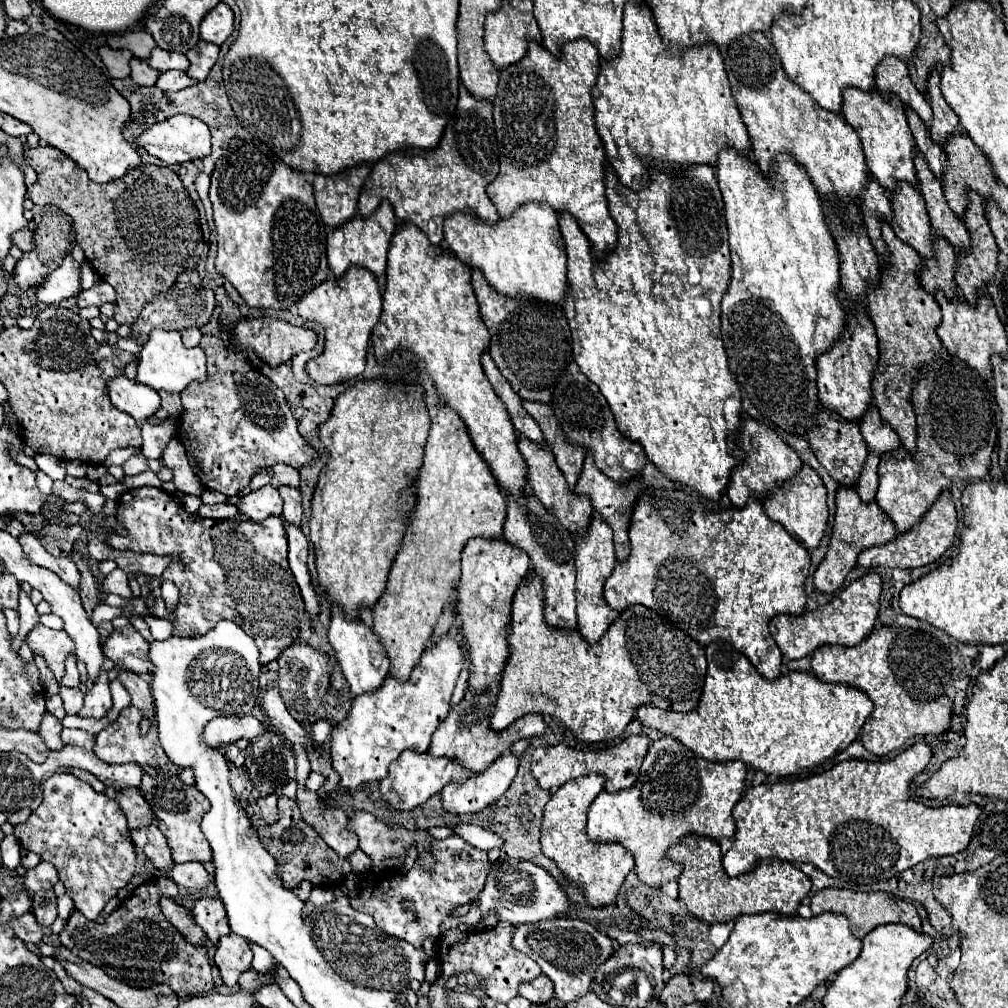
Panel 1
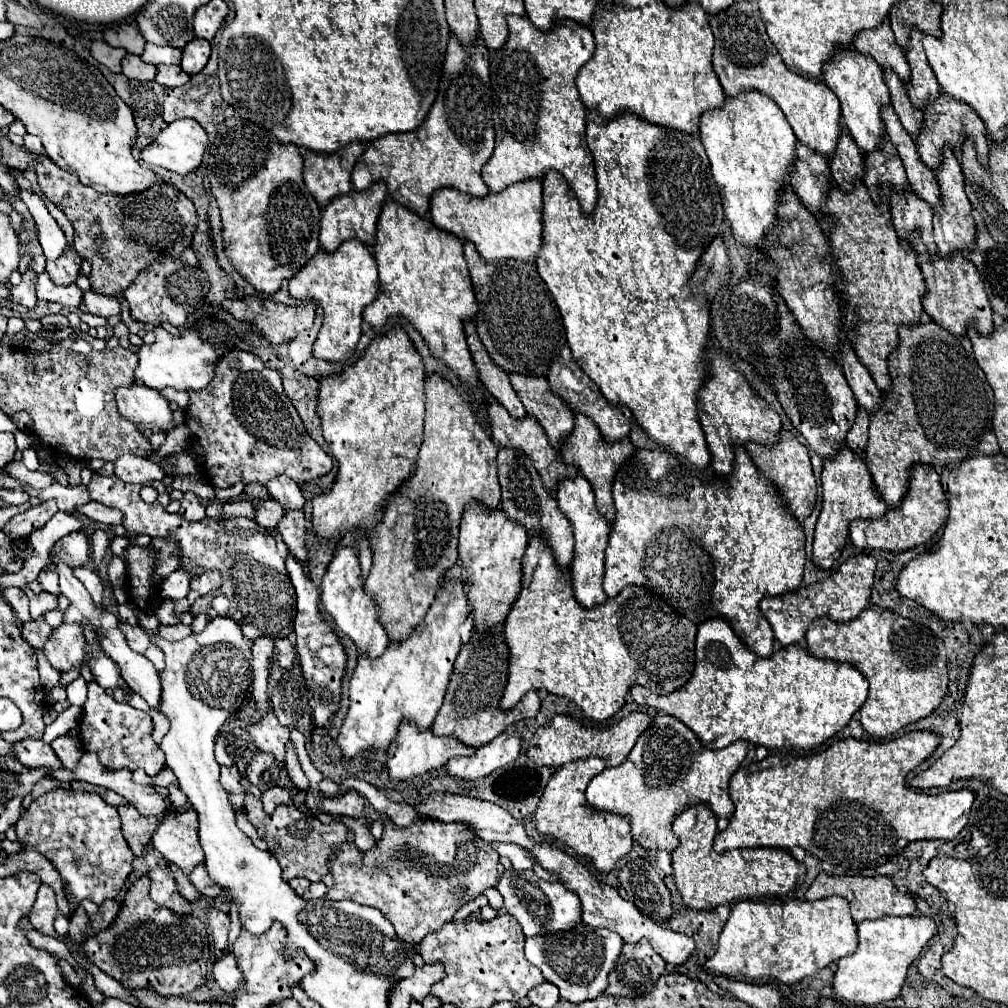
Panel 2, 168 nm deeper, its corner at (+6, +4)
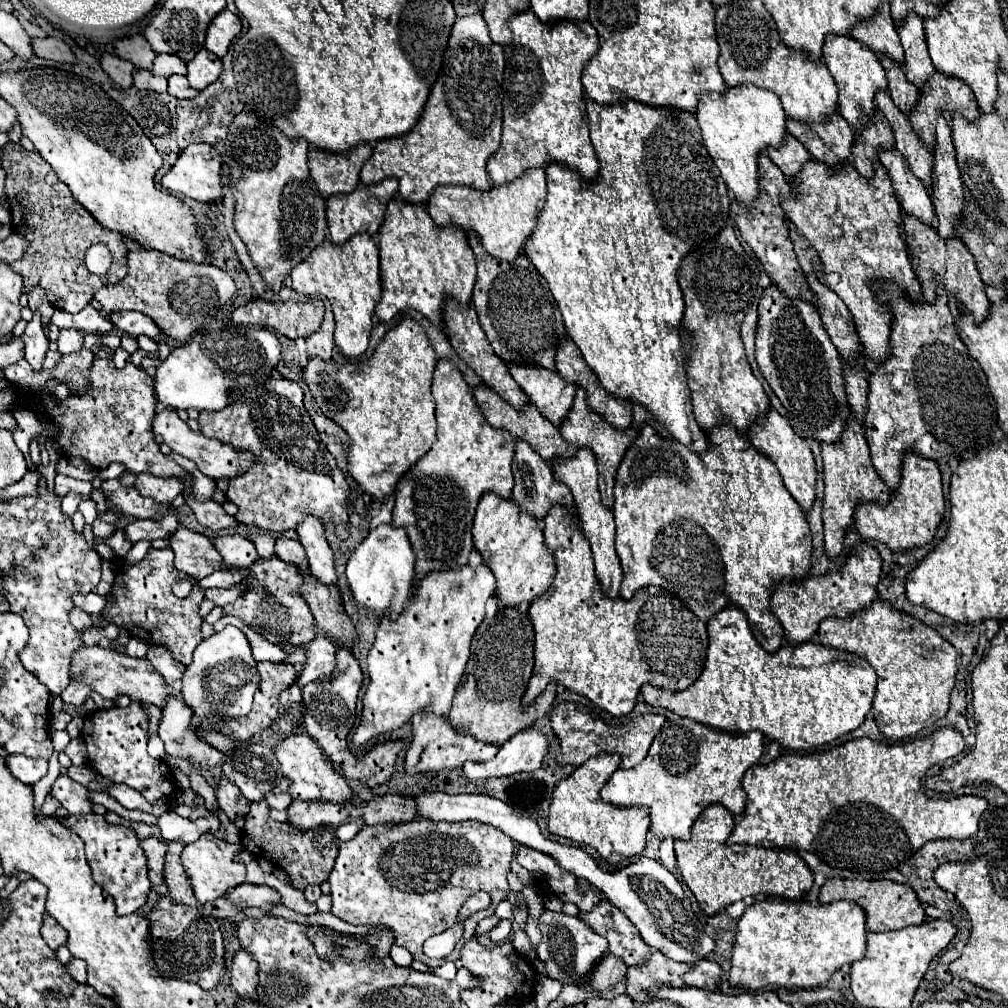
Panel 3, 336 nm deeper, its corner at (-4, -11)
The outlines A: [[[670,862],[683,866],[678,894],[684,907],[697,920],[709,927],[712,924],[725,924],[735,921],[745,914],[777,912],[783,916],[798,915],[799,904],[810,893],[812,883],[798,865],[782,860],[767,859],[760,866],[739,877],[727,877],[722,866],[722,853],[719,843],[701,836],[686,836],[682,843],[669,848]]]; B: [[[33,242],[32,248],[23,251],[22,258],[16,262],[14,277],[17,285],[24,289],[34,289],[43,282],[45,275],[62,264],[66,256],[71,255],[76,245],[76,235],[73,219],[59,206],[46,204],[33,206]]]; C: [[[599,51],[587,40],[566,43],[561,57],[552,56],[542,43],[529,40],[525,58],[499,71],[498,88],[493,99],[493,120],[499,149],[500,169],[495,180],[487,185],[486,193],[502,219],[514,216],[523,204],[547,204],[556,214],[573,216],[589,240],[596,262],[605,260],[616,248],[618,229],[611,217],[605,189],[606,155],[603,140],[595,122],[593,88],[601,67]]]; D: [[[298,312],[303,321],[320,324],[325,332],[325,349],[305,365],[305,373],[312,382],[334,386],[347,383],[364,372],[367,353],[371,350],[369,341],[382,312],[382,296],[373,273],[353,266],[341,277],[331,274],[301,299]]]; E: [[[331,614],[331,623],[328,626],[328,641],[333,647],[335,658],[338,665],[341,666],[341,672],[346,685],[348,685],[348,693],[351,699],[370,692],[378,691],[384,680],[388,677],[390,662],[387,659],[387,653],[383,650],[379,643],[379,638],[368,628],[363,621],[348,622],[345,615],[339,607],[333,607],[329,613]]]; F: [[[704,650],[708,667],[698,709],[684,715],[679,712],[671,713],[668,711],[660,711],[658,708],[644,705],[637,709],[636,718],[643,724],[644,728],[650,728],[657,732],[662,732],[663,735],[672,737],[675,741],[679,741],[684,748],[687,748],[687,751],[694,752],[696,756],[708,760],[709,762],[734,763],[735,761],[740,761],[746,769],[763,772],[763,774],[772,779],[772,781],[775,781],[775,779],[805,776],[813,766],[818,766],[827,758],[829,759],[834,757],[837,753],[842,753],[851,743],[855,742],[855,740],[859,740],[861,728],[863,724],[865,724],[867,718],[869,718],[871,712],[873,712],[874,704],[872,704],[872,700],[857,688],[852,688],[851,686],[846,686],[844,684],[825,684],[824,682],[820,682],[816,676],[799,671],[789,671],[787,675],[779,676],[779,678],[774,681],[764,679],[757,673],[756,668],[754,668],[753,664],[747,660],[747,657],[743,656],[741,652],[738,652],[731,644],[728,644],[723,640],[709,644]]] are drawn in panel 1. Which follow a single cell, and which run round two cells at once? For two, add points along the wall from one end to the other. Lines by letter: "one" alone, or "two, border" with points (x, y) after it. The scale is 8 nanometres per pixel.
A: one
B: one
C: one
D: one
E: one
F: one

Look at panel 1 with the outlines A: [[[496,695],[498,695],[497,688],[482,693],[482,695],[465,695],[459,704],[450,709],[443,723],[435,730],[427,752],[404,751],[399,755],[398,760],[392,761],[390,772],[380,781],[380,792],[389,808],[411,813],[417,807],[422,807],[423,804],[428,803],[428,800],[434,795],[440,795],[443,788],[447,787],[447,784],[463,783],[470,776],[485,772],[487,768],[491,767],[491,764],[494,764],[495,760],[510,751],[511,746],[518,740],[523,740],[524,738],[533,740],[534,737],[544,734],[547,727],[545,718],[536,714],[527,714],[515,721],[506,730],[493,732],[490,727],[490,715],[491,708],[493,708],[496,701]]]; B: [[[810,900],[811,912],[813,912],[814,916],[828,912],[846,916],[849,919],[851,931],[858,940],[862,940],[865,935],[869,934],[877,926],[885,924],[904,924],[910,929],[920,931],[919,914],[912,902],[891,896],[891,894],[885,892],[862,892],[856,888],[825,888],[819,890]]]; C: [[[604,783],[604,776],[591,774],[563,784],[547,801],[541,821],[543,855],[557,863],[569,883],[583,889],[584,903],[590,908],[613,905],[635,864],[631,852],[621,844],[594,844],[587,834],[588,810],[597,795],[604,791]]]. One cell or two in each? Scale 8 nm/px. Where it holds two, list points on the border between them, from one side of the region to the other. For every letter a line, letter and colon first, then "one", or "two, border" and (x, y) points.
A: two, border (426, 753), (455, 760), (472, 774)
B: one
C: one

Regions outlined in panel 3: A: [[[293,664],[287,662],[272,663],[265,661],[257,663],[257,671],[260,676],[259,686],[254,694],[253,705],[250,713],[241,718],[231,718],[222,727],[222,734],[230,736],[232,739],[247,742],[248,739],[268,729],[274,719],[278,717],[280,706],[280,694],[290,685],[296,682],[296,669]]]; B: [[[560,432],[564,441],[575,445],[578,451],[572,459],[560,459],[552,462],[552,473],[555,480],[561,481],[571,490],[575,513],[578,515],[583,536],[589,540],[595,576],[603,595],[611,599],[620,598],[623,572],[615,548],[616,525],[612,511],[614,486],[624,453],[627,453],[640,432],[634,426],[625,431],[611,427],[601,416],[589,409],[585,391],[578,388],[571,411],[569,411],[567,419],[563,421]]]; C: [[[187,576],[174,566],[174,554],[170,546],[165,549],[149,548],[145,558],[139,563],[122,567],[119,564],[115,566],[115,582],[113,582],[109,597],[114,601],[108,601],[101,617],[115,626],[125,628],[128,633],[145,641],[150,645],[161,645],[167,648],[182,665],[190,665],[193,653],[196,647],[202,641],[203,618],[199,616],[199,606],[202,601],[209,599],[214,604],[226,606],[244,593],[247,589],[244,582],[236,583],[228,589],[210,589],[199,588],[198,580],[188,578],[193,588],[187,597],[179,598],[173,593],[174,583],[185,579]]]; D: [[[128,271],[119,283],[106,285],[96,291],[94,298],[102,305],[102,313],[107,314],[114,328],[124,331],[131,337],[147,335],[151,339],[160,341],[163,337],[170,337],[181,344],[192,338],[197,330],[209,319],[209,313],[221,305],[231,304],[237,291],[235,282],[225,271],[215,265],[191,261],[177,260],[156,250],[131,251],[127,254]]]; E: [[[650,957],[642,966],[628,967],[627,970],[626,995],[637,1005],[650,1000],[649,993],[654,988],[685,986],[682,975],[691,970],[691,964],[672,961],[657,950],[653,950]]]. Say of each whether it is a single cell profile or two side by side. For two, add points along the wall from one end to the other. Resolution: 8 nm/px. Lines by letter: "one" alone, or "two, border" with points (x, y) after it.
A: one
B: two, border (578, 450), (586, 447), (594, 455), (600, 502), (611, 510)
C: one
D: two, border (106, 313), (125, 309), (140, 311), (151, 319), (163, 336)
E: one

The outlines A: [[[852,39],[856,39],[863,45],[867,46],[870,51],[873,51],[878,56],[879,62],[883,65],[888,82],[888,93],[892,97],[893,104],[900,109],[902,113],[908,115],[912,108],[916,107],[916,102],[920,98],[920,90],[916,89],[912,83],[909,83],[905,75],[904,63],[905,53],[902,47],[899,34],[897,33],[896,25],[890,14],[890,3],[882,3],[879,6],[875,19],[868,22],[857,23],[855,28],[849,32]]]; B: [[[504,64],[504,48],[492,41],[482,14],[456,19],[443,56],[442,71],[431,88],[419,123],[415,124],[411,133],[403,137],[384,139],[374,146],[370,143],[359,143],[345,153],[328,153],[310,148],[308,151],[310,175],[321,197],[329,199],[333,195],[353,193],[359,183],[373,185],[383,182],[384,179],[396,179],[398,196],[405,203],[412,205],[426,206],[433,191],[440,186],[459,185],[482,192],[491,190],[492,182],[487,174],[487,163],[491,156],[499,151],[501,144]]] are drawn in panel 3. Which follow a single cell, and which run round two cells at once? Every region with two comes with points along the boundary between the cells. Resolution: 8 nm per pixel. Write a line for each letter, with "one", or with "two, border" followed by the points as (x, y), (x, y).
A: two, border (878, 56), (884, 54), (903, 66)
B: two, border (374, 146), (370, 157), (360, 169), (360, 182)

